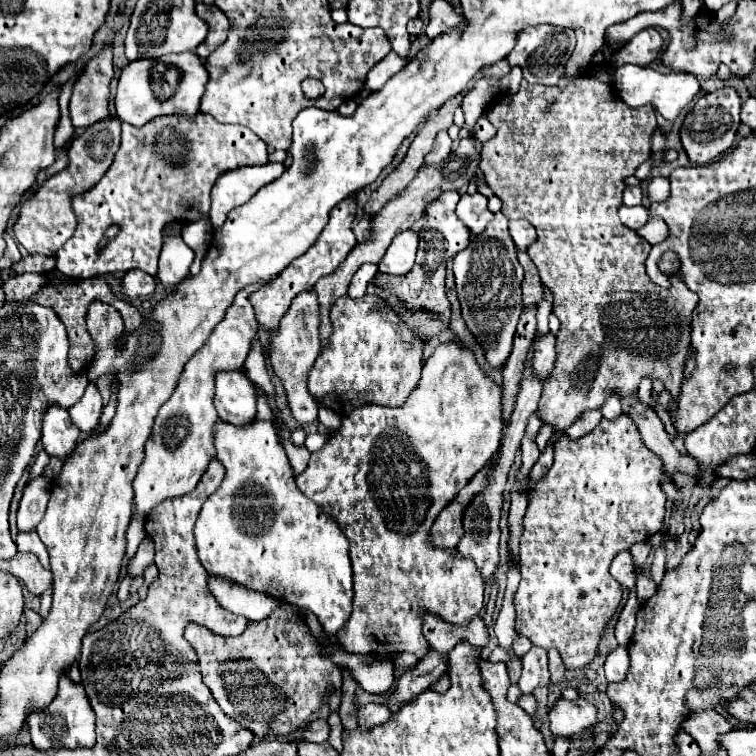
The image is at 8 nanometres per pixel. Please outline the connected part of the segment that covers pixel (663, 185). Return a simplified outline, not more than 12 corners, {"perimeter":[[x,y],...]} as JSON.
{"perimeter":[[660,176],[649,181],[647,199],[659,203],[670,195],[670,181]]}

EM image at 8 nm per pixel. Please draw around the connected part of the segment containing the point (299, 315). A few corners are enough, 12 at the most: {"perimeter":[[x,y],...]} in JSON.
{"perimeter":[[303,291],[269,339],[299,425],[317,419],[307,375],[321,351],[317,293]]}

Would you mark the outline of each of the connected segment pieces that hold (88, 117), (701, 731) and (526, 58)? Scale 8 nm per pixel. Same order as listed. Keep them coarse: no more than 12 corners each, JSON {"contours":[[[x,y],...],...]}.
{"contours":[[[107,43],[89,59],[73,87],[75,127],[109,117],[113,79]],[[715,709],[693,711],[681,729],[705,755],[733,727]],[[553,25],[521,29],[511,67],[555,87],[575,35]]]}

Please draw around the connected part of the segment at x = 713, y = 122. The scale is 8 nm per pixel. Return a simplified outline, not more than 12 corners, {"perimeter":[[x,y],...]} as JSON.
{"perimeter":[[707,93],[687,113],[681,145],[707,165],[733,147],[741,99]]}

